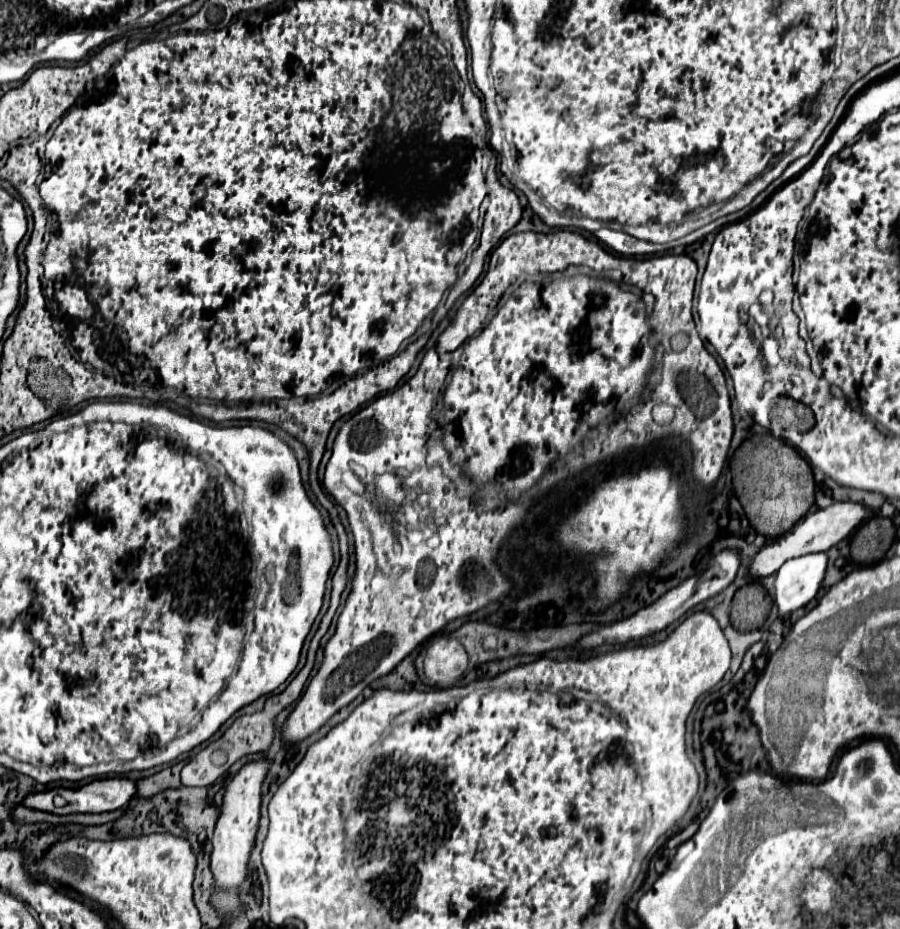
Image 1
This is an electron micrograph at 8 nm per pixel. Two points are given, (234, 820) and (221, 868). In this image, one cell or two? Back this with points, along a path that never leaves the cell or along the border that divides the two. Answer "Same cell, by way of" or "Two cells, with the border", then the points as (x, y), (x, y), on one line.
Same cell, by way of (226, 842)

